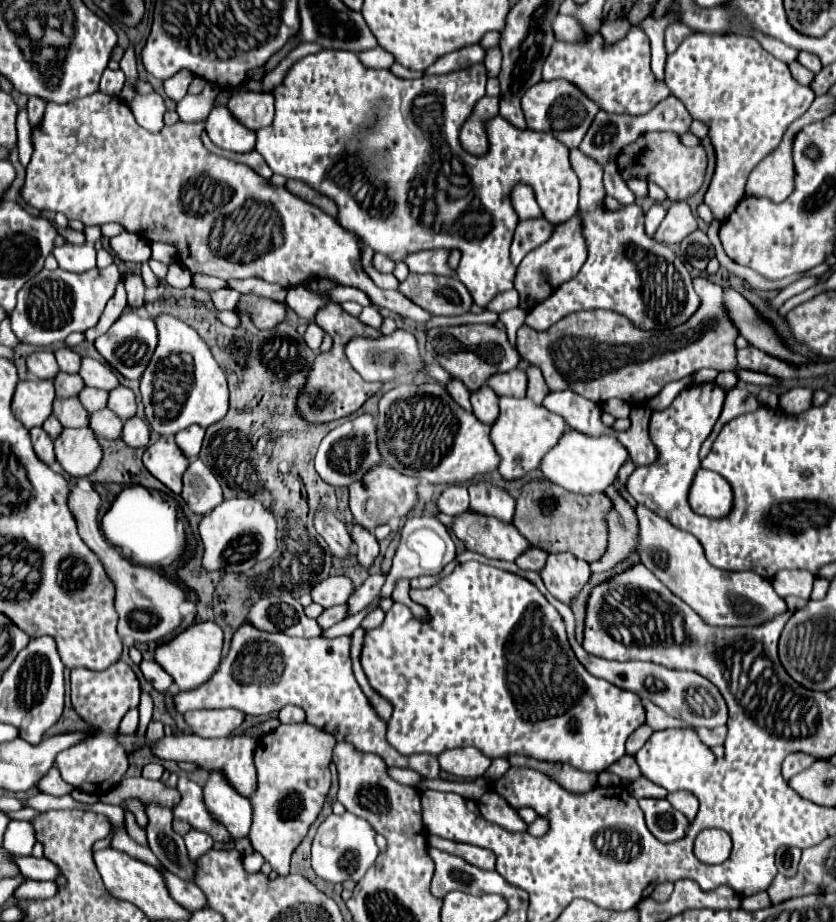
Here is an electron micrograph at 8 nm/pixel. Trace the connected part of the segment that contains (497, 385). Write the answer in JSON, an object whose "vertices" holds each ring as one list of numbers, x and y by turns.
{"vertices":[[519,369,509,373,497,373,489,379,489,387,499,397,525,397,527,395,527,375]]}

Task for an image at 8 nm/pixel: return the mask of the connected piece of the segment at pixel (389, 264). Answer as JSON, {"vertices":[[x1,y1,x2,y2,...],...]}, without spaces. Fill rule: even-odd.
{"vertices":[[375,253,375,255,373,255,373,267,375,267,377,271,381,271,381,273,391,273,391,271,395,269,395,263,393,263,389,257]]}

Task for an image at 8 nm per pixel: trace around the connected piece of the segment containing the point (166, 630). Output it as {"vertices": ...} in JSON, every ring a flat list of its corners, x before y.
{"vertices":[[71,487,69,509,77,519,79,535,81,535,81,539,85,539,89,549,99,555,101,563,105,565,105,571,109,573,109,579,115,585,115,609,119,615,117,631,123,639,131,639,135,643,161,641,163,637,171,635,181,625,183,615,179,611,179,605,185,601,185,593,179,585,171,583,169,579,159,575,155,569,143,567,143,565,133,565,129,559,125,559,117,553,117,549,101,533,99,505,101,505,101,499,95,491,85,493,79,487]]}

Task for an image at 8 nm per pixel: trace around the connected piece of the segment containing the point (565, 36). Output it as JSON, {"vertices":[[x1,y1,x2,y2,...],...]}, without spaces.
{"vertices":[[557,15,553,23,553,31,555,31,555,37,561,41,579,41,587,37,585,29,573,17,567,17,567,15]]}

